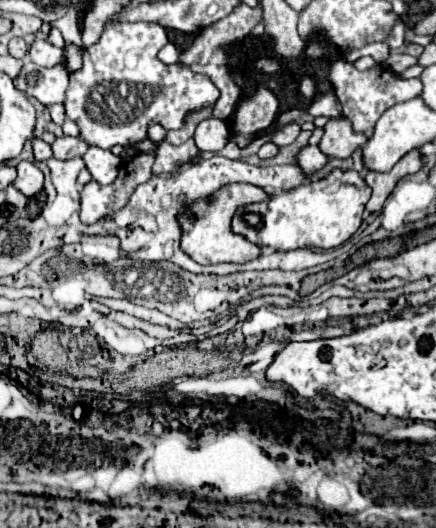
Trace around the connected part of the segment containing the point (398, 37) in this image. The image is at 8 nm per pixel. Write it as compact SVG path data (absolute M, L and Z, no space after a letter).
M398 20L398 26L396 26L394 32L388 36L386 42L388 42L388 48L390 48L390 50L398 50L398 48L404 44L404 32L402 32L402 26L404 26L404 24Z

